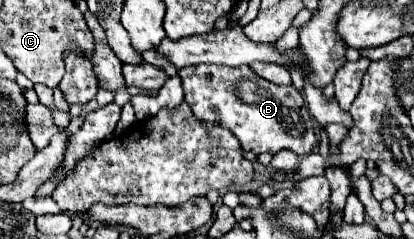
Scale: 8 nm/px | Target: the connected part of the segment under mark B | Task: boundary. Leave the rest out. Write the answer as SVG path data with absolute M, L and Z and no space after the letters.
M211 63L183 67L179 77L183 79L185 101L201 125L207 129L215 125L229 129L245 151L275 155L287 149L303 157L317 149L315 121L307 111L303 93L293 85L275 85L251 71L249 65L227 67Z

